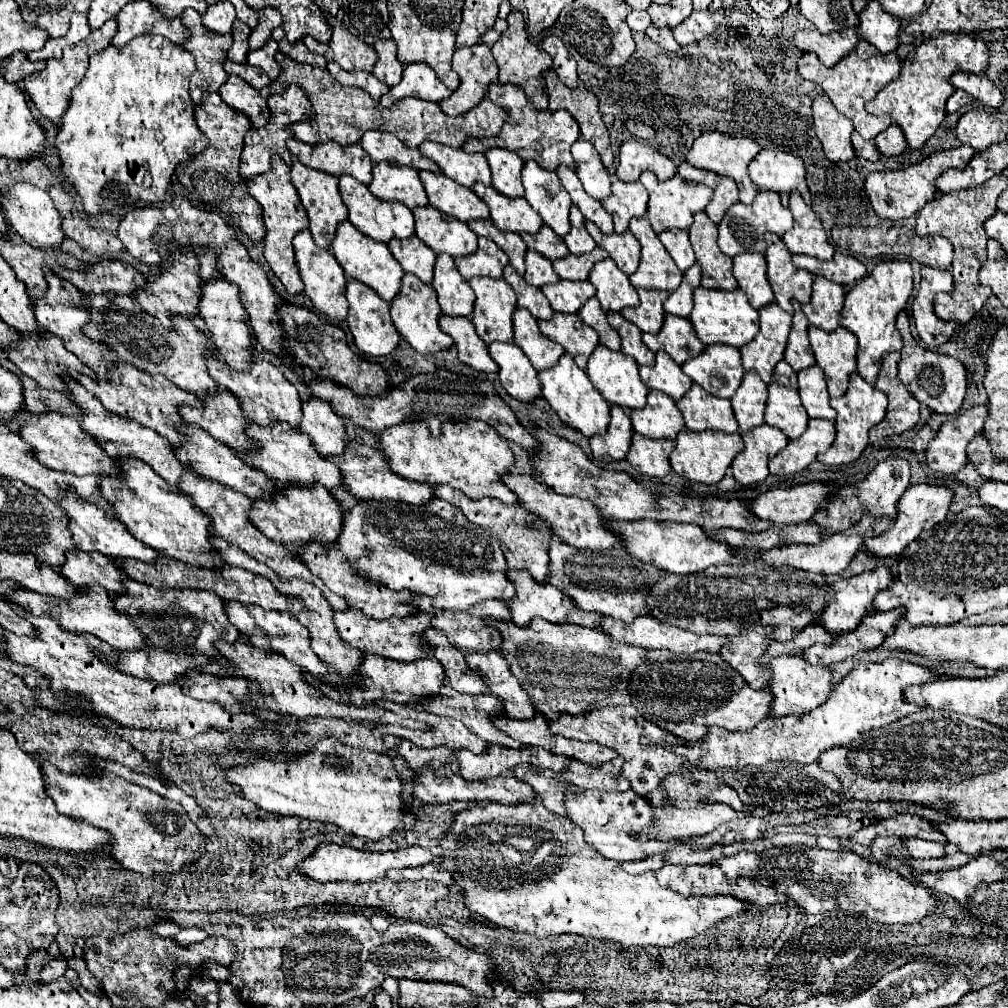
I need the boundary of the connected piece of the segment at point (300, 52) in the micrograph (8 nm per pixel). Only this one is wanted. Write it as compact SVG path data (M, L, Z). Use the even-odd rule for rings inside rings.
M287 39L279 43L279 49L283 55L299 61L299 63L309 63L309 65L317 65L317 67L327 67L327 59L323 55L315 55L311 53L303 43L297 43L297 45L291 45Z

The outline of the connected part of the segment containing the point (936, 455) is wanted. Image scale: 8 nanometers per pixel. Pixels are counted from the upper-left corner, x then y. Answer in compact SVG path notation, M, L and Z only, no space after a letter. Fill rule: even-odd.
M977 405L967 409L953 421L945 421L925 449L925 463L931 471L943 475L955 475L967 463L967 443L983 433L983 423L987 419L987 405Z

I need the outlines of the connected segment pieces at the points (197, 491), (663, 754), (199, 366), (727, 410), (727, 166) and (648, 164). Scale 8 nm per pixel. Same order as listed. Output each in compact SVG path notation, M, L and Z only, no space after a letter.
M187 471L183 473L183 481L179 481L179 491L185 493L187 497L191 497L191 501L195 501L195 505L211 519L211 535L215 537L221 537L225 541L231 541L233 545L241 547L247 555L251 555L253 559L257 559L259 563L265 563L269 565L279 577L283 579L289 579L289 577L301 577L309 583L313 583L315 587L319 587L323 591L323 595L327 597L329 605L339 611L339 609L349 609L347 603L343 599L339 599L339 595L331 593L315 575L311 575L311 571L299 561L299 557L295 553L291 553L291 549L287 549L285 545L279 545L267 537L263 537L263 533L259 533L259 529L255 529L255 525L249 521L249 511L251 511L251 505L253 501L243 495L243 493L237 493L233 489L227 489L225 485L219 485L217 481L211 481L211 479L205 479L205 477L199 477L197 473L193 471Z
M617 706L617 707L599 707L599 709L589 709L579 715L571 713L559 713L555 721L549 719L549 729L551 733L563 735L567 739L577 739L577 741L595 741L599 745L605 745L613 751L617 751L619 757L623 757L623 769L621 777L625 777L631 783L631 789L637 793L651 793L657 789L659 781L667 775L681 773L689 777L689 771L683 767L683 757L671 753L671 745L683 745L681 739L671 737L665 729L657 727L651 721L645 721L635 707Z
M113 293L87 295L87 305L91 305L91 325L85 325L83 333L87 333L91 341L111 345L119 361L127 361L149 375L163 375L183 391L189 391L197 397L215 393L215 381L207 373L205 357L219 355L213 347L205 347L207 337L187 317L171 317L173 325L167 329L159 319L145 313L135 299L125 295L117 297Z
M693 385L677 407L683 413L685 427L691 431L705 431L705 429L719 429L725 433L737 433L739 425L731 409L729 399L713 397L705 393L699 385Z
M703 133L699 139L695 139L691 151L687 153L687 163L691 163L693 167L699 167L699 169L707 169L707 171L713 171L713 173L719 173L719 175L727 175L727 177L733 177L737 187L739 187L739 197L741 197L741 203L749 205L755 195L757 195L757 187L751 183L749 179L749 173L747 173L747 165L751 163L751 159L761 151L761 147L753 141L753 139L747 139L747 137L729 137L725 133Z
M635 139L625 141L621 145L621 155L615 175L621 181L637 181L643 171L653 171L659 181L667 181L677 173L677 167L669 157L661 155L657 149L639 143Z

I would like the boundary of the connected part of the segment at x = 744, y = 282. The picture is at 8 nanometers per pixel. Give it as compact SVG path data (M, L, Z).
M741 253L733 257L733 275L755 309L773 303L773 291L765 271L765 257L761 253Z

